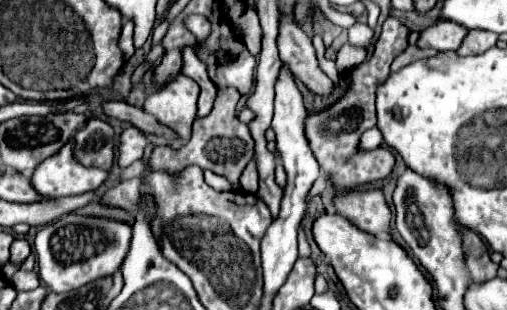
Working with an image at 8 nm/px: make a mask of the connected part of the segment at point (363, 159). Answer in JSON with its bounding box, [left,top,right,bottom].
[305,16,411,190]

